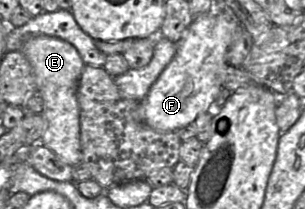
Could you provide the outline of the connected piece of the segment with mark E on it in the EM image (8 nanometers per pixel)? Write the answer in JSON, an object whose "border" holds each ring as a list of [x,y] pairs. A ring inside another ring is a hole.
{"border":[[[31,36],[24,42],[20,51],[33,68],[36,90],[44,101],[41,114],[45,119],[45,129],[40,143],[53,151],[63,162],[74,166],[82,161],[77,89],[86,64],[71,43],[53,36]]]}

